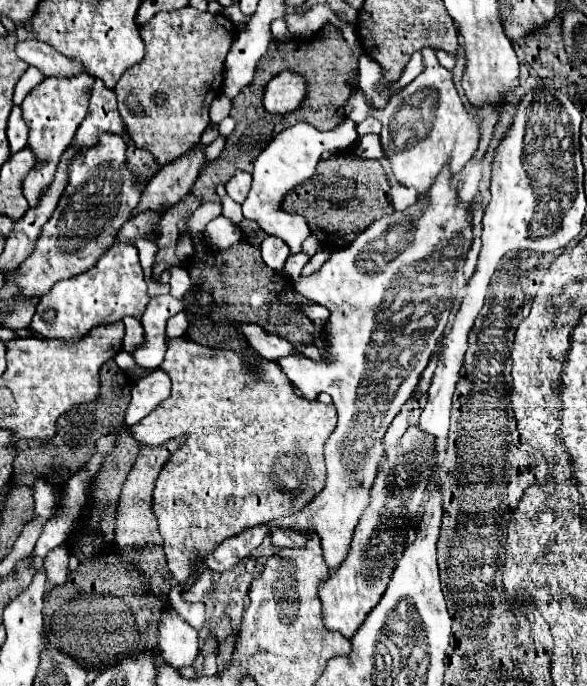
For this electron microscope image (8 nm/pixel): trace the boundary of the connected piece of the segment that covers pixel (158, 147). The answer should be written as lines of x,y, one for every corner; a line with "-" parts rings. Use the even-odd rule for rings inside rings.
186,6
180,10
158,12
154,18
140,26
140,36
144,40
144,58
122,74
122,78
114,86
114,92
118,96
118,110
122,114
122,120
128,124
138,148
150,150
160,164
168,164
196,146
202,132
210,126
208,110
212,100
222,94
224,60
234,42
236,26
224,14
200,12
-
158,92
166,92
164,106
156,106
152,102

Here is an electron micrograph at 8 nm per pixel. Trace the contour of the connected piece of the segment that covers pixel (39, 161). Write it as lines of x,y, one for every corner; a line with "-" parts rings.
78,74
72,78
50,76
42,84
38,84
38,88
34,88
34,92
20,104
22,118
28,126
28,148
36,154
36,164
22,182
22,192
30,204
38,202
38,194
54,178
62,152
66,150
66,146
70,146
70,140
74,138
78,124
84,120
88,112
92,86
94,86
94,78
88,74

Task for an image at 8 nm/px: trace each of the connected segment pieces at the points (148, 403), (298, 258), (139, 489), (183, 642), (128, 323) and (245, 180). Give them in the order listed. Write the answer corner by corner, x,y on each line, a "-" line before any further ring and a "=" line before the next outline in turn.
154,370
150,376
138,380
132,388
132,400
128,404
124,426
132,426
152,412
170,394
170,378
164,370
=
300,252
296,256
290,256
284,264
284,272
286,274
300,274
300,270
304,268
304,264
310,262
310,256
306,252
=
170,442
158,446
158,448
140,448
140,454
132,466
132,470
128,472
128,478
122,486
120,498
118,498
118,506
116,506
116,529
114,530
114,543
120,547
119,549
128,548
146,548
146,546
162,546
162,536
158,532
158,520
152,512
152,490
154,490
154,482
162,470
162,466
166,464
166,460
170,458
=
168,608
158,622
158,646
170,666
192,666
198,656
198,634
174,608
=
126,318
124,326
126,326
126,336
124,336
124,342
122,342
122,350
134,352
136,348
140,348
144,344
144,328
134,318
=
236,172
230,180
228,180
228,184
226,184
226,192
228,192
228,196
230,198
234,198
236,202
244,202
246,200
246,196
248,196
248,192
250,192
250,184
252,184
252,176
248,174
248,172

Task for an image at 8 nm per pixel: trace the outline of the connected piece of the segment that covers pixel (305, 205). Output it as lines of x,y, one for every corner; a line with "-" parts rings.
336,154
322,160
316,168
316,176
298,184
284,196
280,208
290,214
300,214
310,226
324,250
338,250
342,244
352,242
374,220
392,214
390,186
378,160
358,160
352,154

